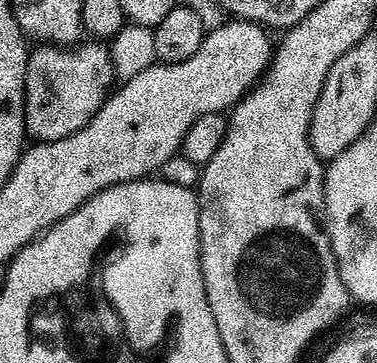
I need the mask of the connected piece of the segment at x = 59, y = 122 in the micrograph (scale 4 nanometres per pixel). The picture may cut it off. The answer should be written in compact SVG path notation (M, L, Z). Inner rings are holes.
M100 42L84 43L75 46L36 46L29 51L24 75L24 126L33 141L57 140L74 134L82 126L86 126L86 122L90 122L92 115L109 95L114 84L109 49Z

